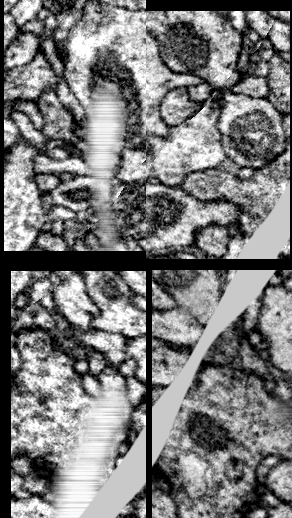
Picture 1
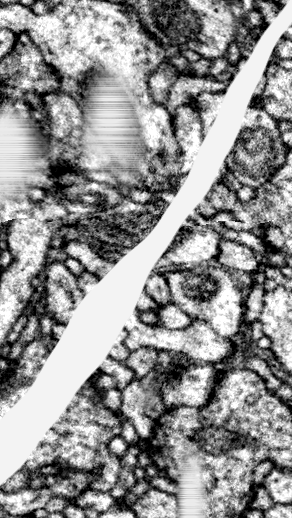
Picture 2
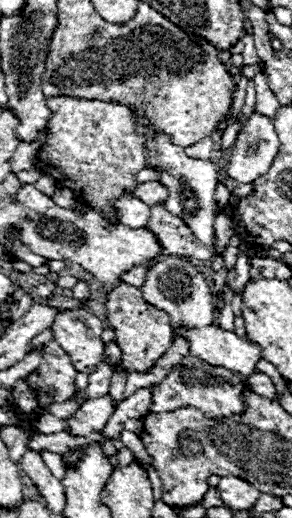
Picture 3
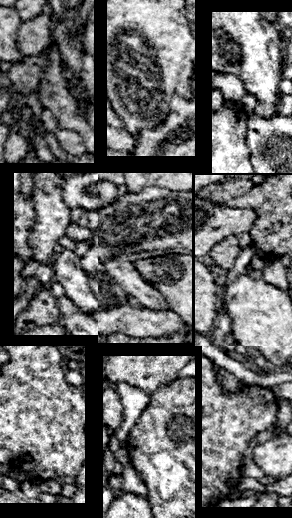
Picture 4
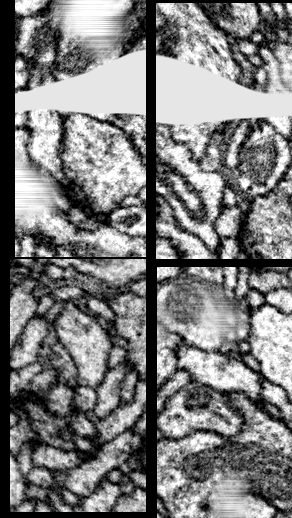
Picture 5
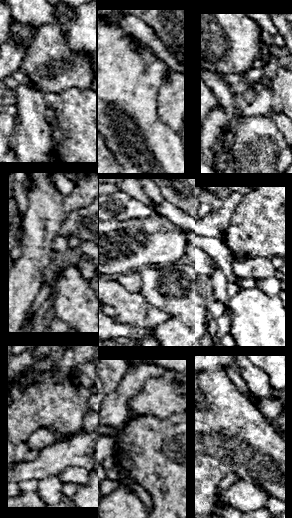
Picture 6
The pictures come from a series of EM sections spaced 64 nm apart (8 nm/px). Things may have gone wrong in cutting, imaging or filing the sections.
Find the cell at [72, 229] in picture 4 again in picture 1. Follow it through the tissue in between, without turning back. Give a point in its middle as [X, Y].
[55, 245]

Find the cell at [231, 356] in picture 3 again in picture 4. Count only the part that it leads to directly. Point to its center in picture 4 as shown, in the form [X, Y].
[107, 308]

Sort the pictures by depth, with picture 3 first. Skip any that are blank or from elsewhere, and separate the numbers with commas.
3, 5, 6, 2, 1, 4

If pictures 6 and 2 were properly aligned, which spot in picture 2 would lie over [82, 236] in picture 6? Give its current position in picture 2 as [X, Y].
[76, 242]

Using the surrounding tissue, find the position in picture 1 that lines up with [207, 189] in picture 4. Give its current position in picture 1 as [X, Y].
[196, 177]

